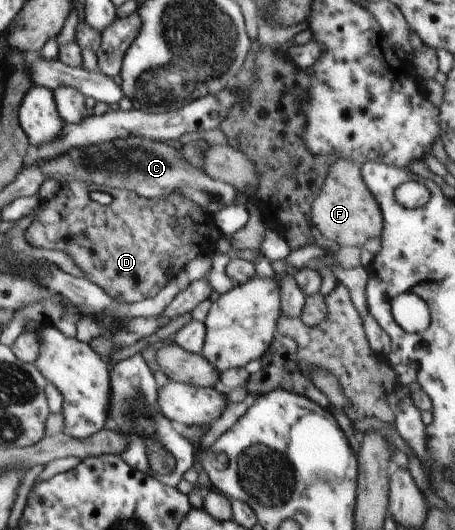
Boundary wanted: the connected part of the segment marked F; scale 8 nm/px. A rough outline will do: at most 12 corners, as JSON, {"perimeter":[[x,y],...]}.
{"perimeter":[[337,160],[311,222],[340,247],[381,236],[361,165]]}

